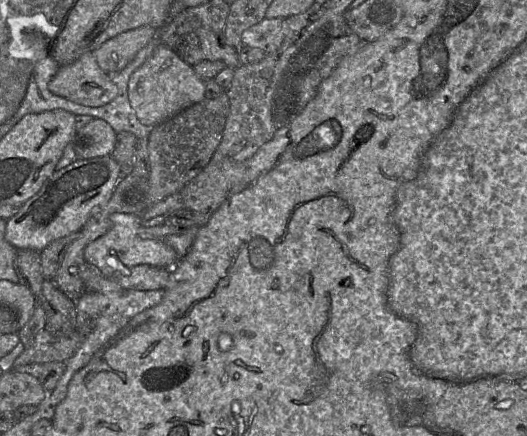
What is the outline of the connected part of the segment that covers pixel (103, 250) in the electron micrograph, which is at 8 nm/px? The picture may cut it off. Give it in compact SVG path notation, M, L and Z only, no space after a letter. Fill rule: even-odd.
M113 213L110 221L110 230L84 249L85 261L99 268L104 276L112 278L115 274L138 265L172 269L179 261L175 250L167 244L167 237L182 229L169 222L155 227L144 227L141 224L141 215L127 213Z

